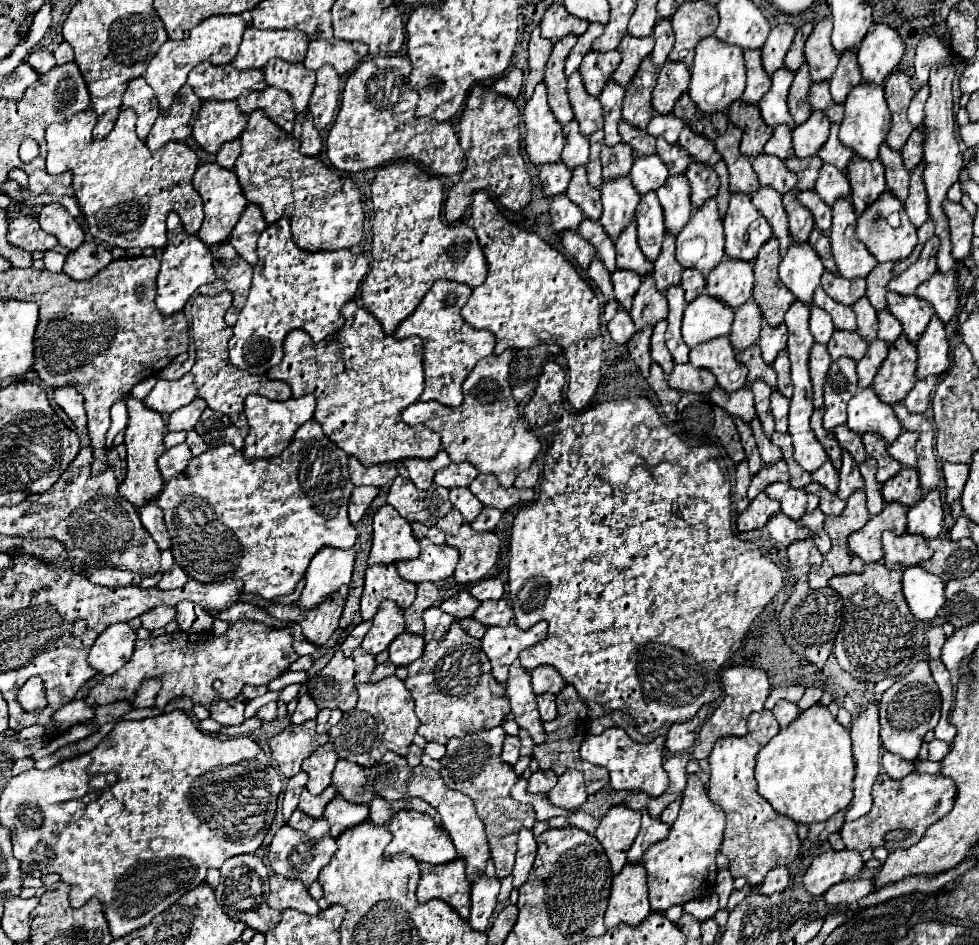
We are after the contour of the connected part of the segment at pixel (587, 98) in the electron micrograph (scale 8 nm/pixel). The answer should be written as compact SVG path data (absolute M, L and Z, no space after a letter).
M579 72L569 76L567 96L569 96L571 108L575 112L575 120L579 122L579 130L583 132L583 136L591 136L593 132L603 128L603 110L601 110L599 98L587 94Z

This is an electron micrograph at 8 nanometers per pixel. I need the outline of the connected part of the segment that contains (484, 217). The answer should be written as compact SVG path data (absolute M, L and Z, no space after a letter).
M485 192L473 194L471 204L471 224L477 234L479 244L485 252L489 274L487 280L473 288L473 294L465 308L461 310L461 316L465 322L469 322L473 328L487 328L495 334L497 346L495 354L503 354L507 348L511 350L523 350L533 348L537 344L559 344L567 358L569 368L569 386L567 386L567 402L575 410L583 410L591 398L597 392L599 378L601 378L601 362L603 362L603 336L599 330L599 314L601 306L595 298L595 292L589 288L589 284L579 276L579 272L573 268L569 260L563 258L555 248L545 244L537 234L525 232L511 222L505 220L505 216L497 210L497 206L491 202L491 198Z

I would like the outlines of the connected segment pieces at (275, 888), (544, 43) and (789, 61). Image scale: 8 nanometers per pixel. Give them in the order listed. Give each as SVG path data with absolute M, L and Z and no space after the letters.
M279 874L271 876L271 896L269 896L267 904L275 910L293 908L293 910L299 910L309 916L317 916L321 912L321 908L309 896L309 892L303 884L299 884L297 880L287 880L285 876L279 876Z
M539 28L533 30L531 34L531 42L529 42L529 74L527 74L527 86L525 86L525 100L529 100L533 96L533 90L539 82L543 82L543 74L545 74L545 64L549 60L549 54L553 50L551 40L543 38L539 34Z
M807 22L803 28L799 28L799 30L797 30L795 40L793 40L793 44L791 44L791 48L789 48L787 56L785 56L785 68L787 68L787 70L797 72L797 70L799 70L799 66L805 62L803 46L805 46L805 40L809 38L809 34L811 34L811 32L813 32L813 24L811 24L811 22Z

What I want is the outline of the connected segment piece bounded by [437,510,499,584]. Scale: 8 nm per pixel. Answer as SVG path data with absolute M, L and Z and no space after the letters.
M455 510L443 516L443 520L437 522L437 528L445 532L447 544L457 548L461 554L459 568L453 576L457 582L477 582L495 566L499 556L499 538L493 532L475 532Z

